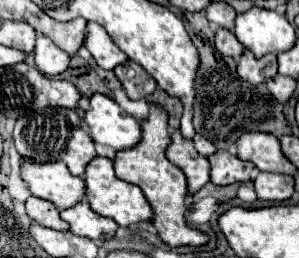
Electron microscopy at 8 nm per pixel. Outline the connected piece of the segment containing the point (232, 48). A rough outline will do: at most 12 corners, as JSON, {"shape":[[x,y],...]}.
{"shape":[[216,30],[216,50],[238,60],[244,46],[234,32]]}

